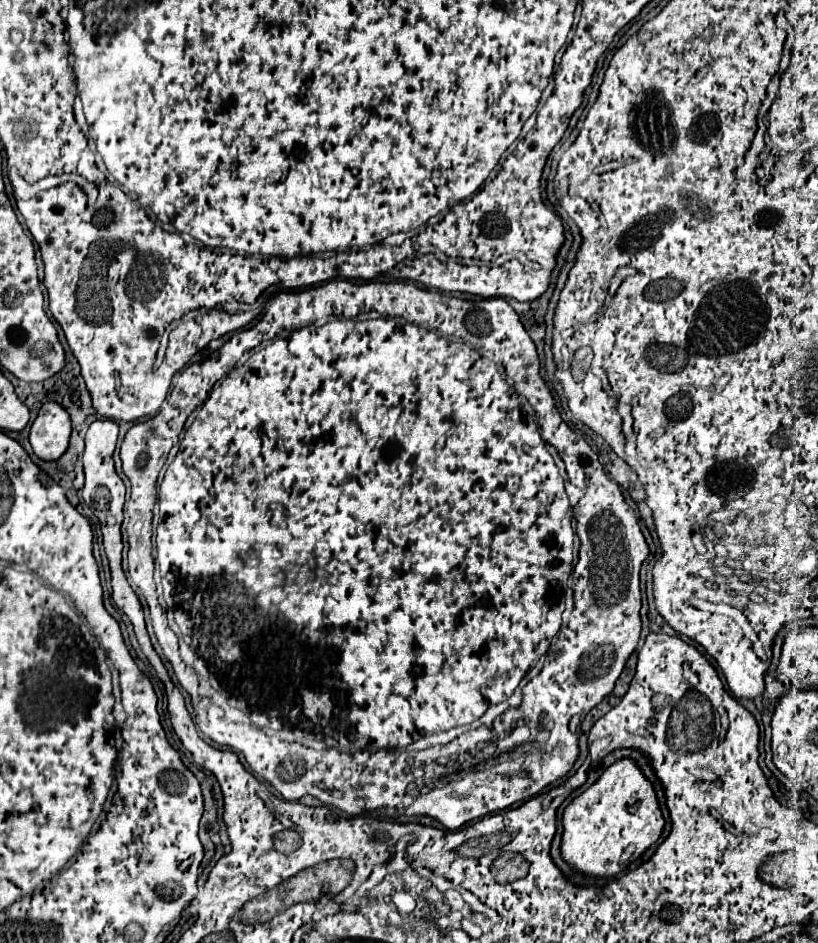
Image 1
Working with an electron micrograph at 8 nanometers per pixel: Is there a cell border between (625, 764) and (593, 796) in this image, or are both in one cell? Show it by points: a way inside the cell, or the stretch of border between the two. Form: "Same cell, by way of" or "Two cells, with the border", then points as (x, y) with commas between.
Same cell, by way of (614, 772)

